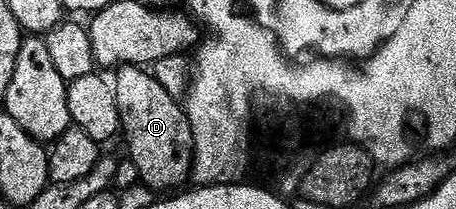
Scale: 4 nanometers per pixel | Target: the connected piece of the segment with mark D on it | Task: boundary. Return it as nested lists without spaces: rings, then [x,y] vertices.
[[[123,66],[116,71],[116,74],[117,78],[114,77],[112,83],[119,104],[120,133],[123,138],[125,134],[125,146],[129,149],[129,158],[133,161],[138,176],[146,182],[144,185],[150,191],[169,190],[172,186],[179,185],[190,173],[195,141],[195,132],[191,128],[184,105],[174,95],[169,94],[167,88],[163,88],[163,84],[159,84],[159,80],[155,80],[148,69],[140,66]]]

